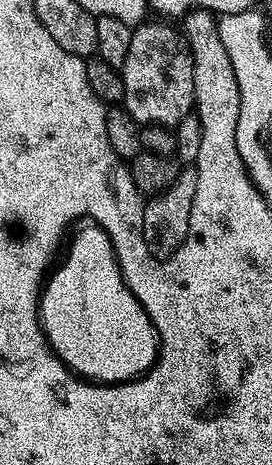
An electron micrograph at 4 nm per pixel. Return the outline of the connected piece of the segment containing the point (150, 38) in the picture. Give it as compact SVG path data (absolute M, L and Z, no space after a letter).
M149 20L132 30L130 51L119 70L124 88L122 108L137 125L175 127L194 109L194 59L189 38L175 29L175 24Z

